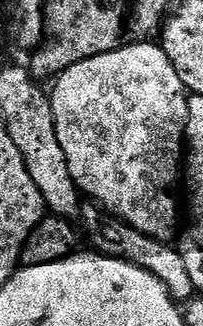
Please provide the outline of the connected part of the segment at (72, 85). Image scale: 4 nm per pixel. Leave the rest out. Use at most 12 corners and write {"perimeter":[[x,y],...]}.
{"perimeter":[[162,44],[54,78],[69,175],[176,240],[187,89]]}

